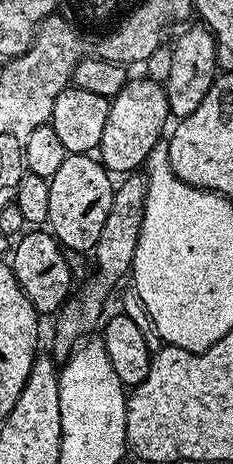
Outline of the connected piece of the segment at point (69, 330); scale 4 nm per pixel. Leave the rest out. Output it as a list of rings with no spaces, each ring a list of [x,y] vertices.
[[[128,174],[121,180],[124,181],[121,184],[119,181],[115,185],[110,214],[106,214],[106,222],[102,226],[102,238],[98,238],[94,249],[96,273],[81,288],[79,285],[75,289],[74,295],[65,300],[63,308],[55,313],[56,333],[52,336],[52,349],[50,349],[50,352],[57,361],[63,362],[67,360],[77,345],[81,343],[82,338],[89,335],[88,327],[91,324],[97,323],[96,325],[99,325],[101,323],[102,317],[105,315],[104,303],[107,302],[108,295],[112,292],[112,287],[123,276],[125,279],[132,271],[134,250],[138,246],[138,234],[142,230],[142,214],[146,206],[148,181],[140,174]]]

